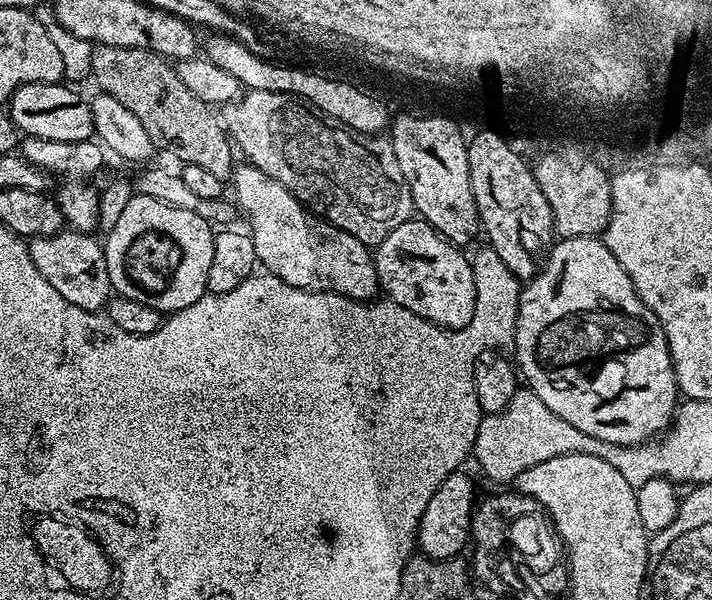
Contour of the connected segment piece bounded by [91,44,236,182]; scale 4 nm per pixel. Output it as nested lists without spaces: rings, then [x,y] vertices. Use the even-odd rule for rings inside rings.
[[[105,44],[97,45],[92,52],[91,75],[96,78],[98,88],[103,92],[108,92],[112,97],[117,98],[122,106],[128,110],[146,129],[146,134],[150,135],[153,147],[177,156],[179,163],[200,166],[216,178],[227,181],[236,164],[234,158],[234,148],[227,129],[223,126],[221,119],[213,112],[213,107],[204,103],[196,94],[184,85],[177,69],[165,58],[156,52],[144,51],[141,48],[114,47]]]

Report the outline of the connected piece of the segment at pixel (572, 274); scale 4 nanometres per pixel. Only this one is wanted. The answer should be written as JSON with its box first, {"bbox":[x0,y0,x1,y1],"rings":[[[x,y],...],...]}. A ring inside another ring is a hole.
{"bbox":[514,235,678,444],"rings":[[[599,235],[566,237],[557,239],[551,245],[542,267],[531,280],[521,287],[520,301],[518,302],[518,314],[516,315],[516,338],[514,341],[514,364],[522,377],[523,383],[531,388],[558,418],[566,418],[570,426],[582,430],[582,434],[590,434],[602,442],[611,444],[647,444],[653,438],[659,437],[671,425],[672,418],[678,407],[678,389],[676,375],[670,358],[670,346],[660,324],[660,319],[638,298],[638,290],[634,290],[634,282],[630,282],[630,274],[622,270],[618,258],[610,254],[610,250],[604,245]]]}

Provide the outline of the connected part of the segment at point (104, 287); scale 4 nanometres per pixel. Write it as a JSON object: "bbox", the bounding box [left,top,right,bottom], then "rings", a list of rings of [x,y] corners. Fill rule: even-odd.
{"bbox":[27,230,113,312],"rings":[[[65,230],[53,236],[33,236],[27,241],[27,246],[30,258],[34,266],[38,266],[42,278],[46,278],[46,282],[50,282],[50,286],[54,286],[54,290],[58,290],[58,294],[66,298],[66,302],[74,302],[74,306],[82,306],[82,310],[98,312],[107,305],[113,291],[110,274],[106,270],[104,245],[99,239],[96,241],[94,237],[95,235],[87,232]]]}

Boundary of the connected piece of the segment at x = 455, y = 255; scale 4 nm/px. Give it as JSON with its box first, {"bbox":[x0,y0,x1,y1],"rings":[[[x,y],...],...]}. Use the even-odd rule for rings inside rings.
{"bbox":[374,218,477,328],"rings":[[[410,218],[402,222],[374,248],[383,295],[440,328],[464,328],[474,318],[477,273],[473,261],[460,252],[463,251],[426,221]]]}

